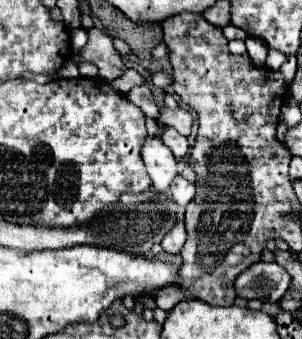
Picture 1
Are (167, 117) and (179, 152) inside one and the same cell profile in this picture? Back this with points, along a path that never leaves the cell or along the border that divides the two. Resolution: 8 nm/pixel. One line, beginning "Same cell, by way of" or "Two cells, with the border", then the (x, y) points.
Two cells, with the border (161, 129), (170, 127), (174, 130), (177, 130), (182, 136), (187, 137)

